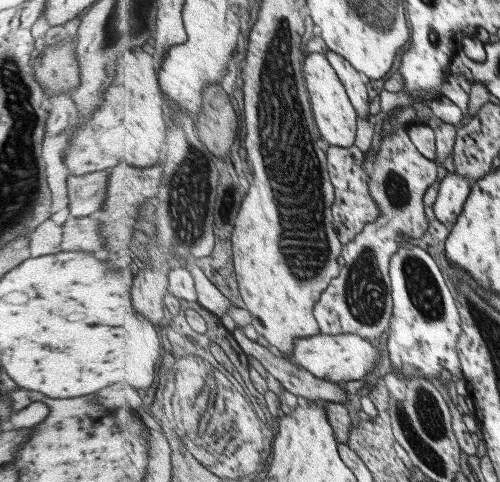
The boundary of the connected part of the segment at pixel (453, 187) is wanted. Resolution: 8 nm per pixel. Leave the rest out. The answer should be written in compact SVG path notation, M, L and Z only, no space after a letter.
M456 171L448 172L441 180L433 210L444 225L452 227L458 221L463 214L464 204L469 200L471 188L470 179Z

